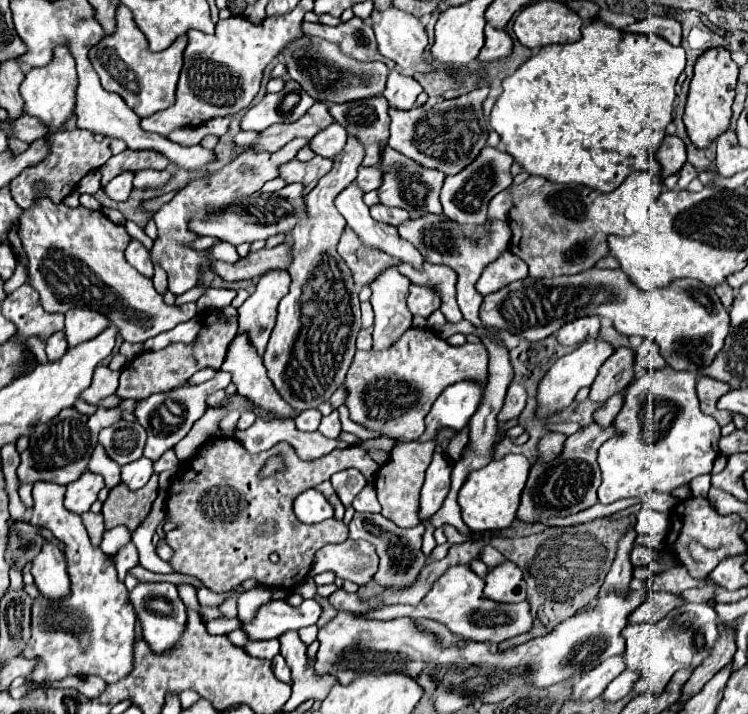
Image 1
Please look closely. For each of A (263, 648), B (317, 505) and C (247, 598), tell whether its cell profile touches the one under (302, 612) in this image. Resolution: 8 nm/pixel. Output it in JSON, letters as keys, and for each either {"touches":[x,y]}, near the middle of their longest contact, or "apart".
{"A":{"touches":[262,639]},"B":"apart","C":{"touches":[256,611]}}

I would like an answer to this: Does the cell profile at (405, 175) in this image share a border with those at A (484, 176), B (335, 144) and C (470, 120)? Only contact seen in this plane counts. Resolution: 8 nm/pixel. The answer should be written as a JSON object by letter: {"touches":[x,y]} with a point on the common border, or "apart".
{"A":{"touches":[439,195]},"B":"apart","C":{"touches":[416,162]}}

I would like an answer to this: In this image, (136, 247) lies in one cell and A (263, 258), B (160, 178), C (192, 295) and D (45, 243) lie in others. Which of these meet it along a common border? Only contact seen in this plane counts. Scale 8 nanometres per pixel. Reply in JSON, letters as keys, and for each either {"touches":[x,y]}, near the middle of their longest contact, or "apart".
{"A":"apart","B":"apart","C":"apart","D":{"touches":[130,264]}}

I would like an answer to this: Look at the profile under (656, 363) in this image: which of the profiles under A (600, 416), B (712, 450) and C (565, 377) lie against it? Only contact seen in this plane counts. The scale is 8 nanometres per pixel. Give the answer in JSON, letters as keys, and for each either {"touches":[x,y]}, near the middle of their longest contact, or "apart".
{"A":"apart","B":{"touches":[652,371]},"C":"apart"}

